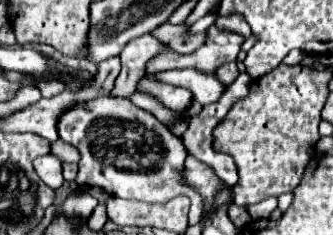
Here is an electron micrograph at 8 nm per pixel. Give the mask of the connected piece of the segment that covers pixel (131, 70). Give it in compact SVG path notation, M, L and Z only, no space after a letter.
M144 34L138 36L134 40L130 40L122 54L120 54L120 62L122 62L122 72L116 78L112 96L114 98L130 98L136 90L138 80L144 76L144 68L146 62L158 54L158 50L162 50L164 44L160 44L154 36Z

